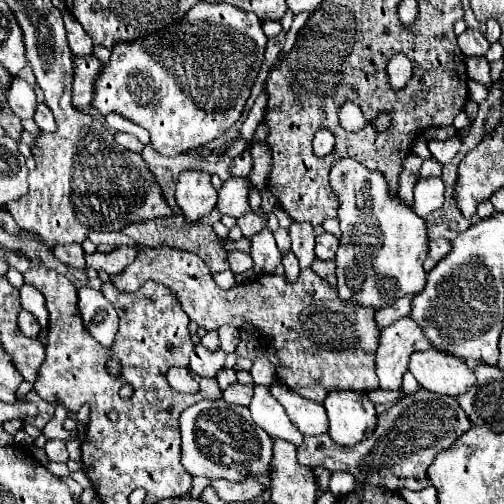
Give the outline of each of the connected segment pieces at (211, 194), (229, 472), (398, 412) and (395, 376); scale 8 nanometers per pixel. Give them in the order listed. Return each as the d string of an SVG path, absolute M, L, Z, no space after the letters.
M184 171L176 183L176 205L182 209L186 223L196 223L216 205L216 189L208 173Z
M224 399L216 401L198 401L180 415L180 433L182 433L182 467L190 475L208 477L208 479L230 479L242 481L244 471L260 473L260 481L270 485L270 479L264 477L264 465L272 459L272 437L258 427L248 407L230 405Z
M424 389L416 391L410 397L398 401L392 409L378 417L378 427L364 441L344 447L332 441L330 435L304 437L302 445L296 447L296 457L300 465L316 467L324 465L326 469L352 473L356 481L382 485L388 489L424 489L430 485L426 469L440 453L472 427L468 417L462 413L458 401L454 397L440 397L436 393L428 393Z
M402 317L396 325L384 329L374 363L380 389L398 389L402 385L402 375L408 369L410 355L424 351L426 347L432 347L430 341L410 317Z

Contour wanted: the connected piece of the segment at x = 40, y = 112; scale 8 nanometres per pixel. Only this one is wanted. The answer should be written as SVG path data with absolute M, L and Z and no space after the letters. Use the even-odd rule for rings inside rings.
M38 103L38 109L36 109L36 117L34 117L34 121L36 121L38 127L44 129L46 133L54 133L54 131L56 131L54 115L52 115L52 111L48 109L48 105L44 105L44 103Z

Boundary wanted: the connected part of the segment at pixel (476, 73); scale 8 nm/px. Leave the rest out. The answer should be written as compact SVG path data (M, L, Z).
M466 57L466 69L468 69L468 77L486 85L486 87L492 87L492 79L490 79L490 65L484 57Z

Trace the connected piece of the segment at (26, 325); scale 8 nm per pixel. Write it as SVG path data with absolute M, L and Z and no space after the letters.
M22 311L20 313L20 331L26 335L26 337L36 337L40 333L40 325L36 321L34 315L30 315L28 311Z

